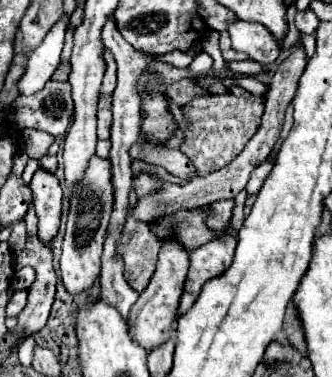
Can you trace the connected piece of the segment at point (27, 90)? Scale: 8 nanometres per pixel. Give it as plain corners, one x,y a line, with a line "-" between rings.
64,13
62,19
52,27
50,35
40,43
38,51
32,51
32,55
26,61
26,71
18,81
18,91
20,95
30,95
40,91
46,81
52,77
60,63
60,53
64,45
64,31
68,27
70,17

